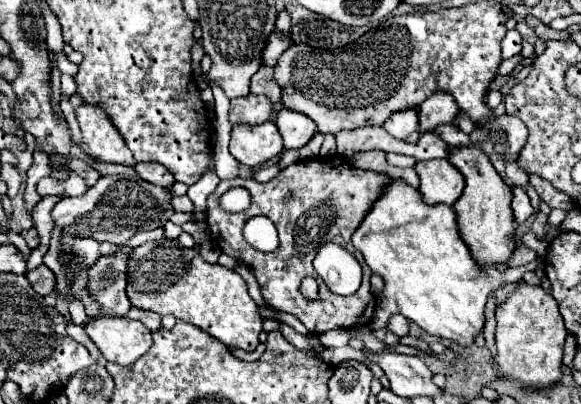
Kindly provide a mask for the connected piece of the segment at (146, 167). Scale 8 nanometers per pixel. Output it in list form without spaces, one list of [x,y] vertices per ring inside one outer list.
[[[138,162],[136,166],[136,172],[142,180],[150,182],[150,184],[156,184],[156,186],[162,186],[162,188],[170,188],[174,184],[174,178],[172,174],[160,166],[160,164],[154,164],[154,162]]]

